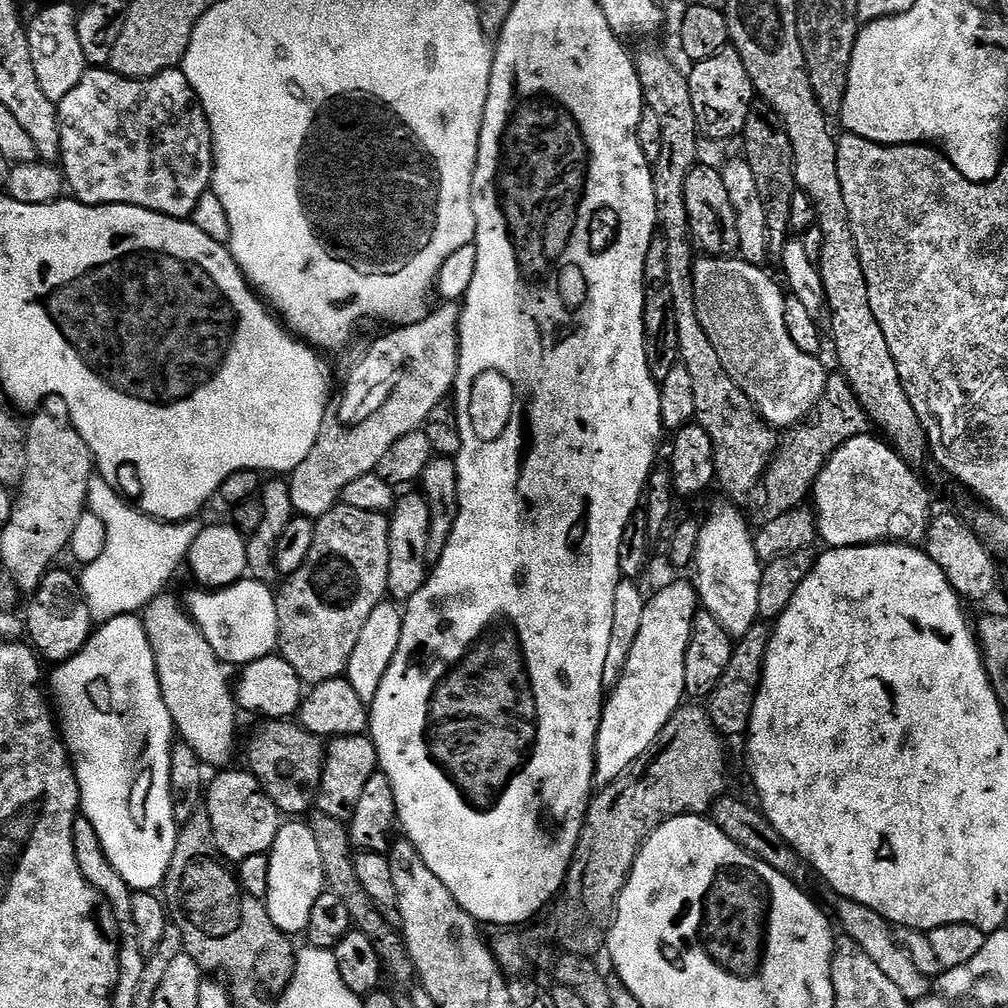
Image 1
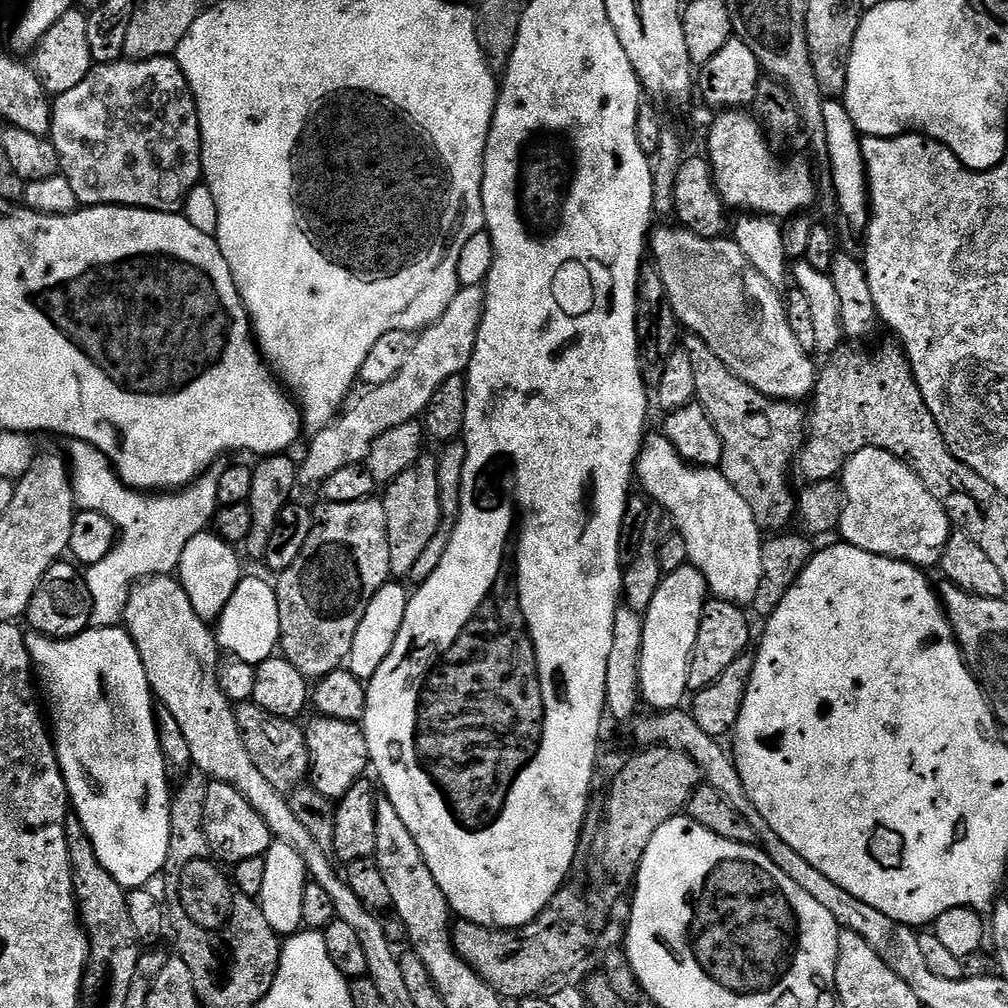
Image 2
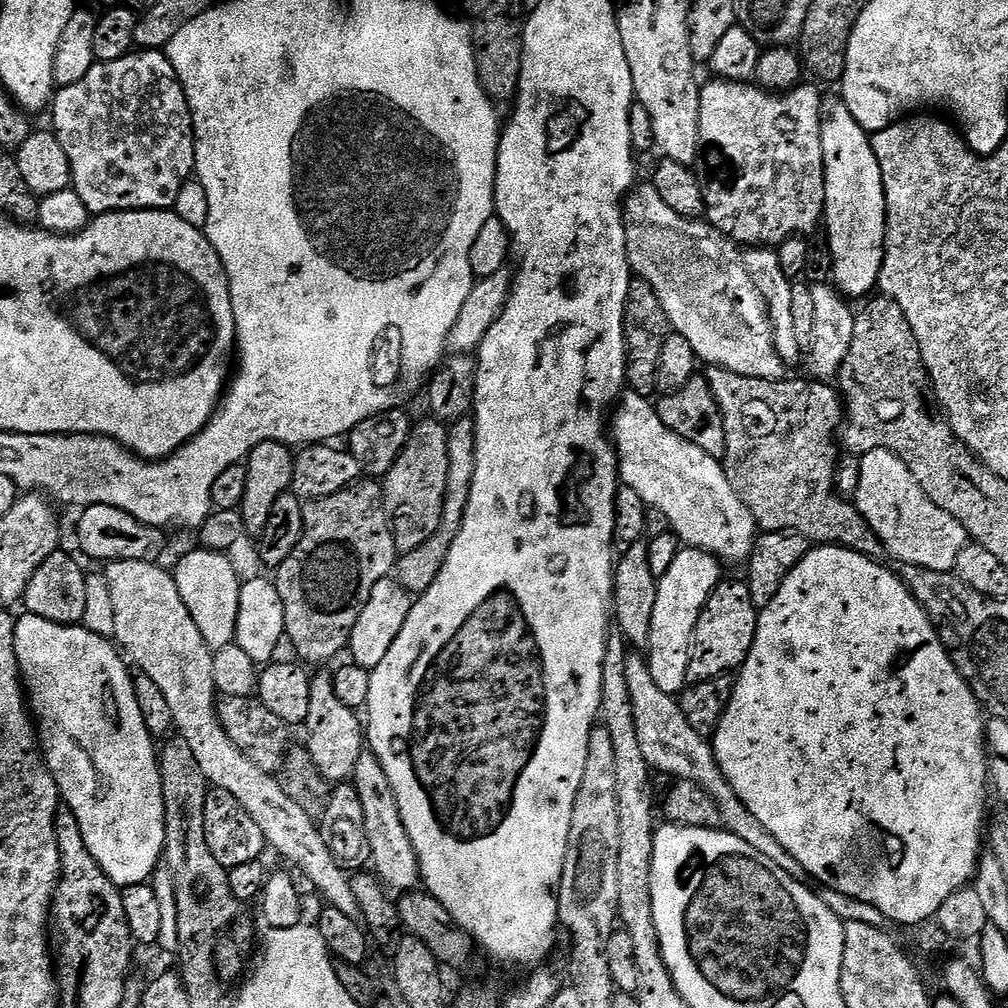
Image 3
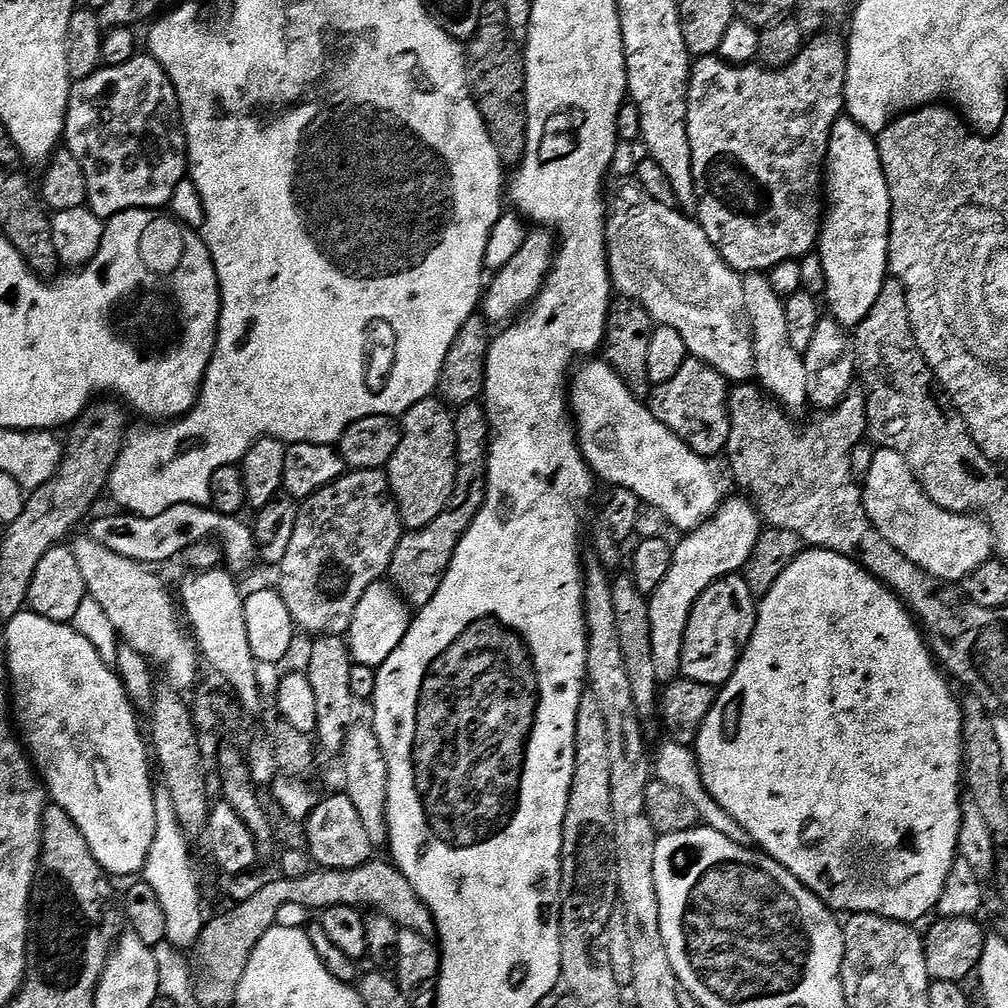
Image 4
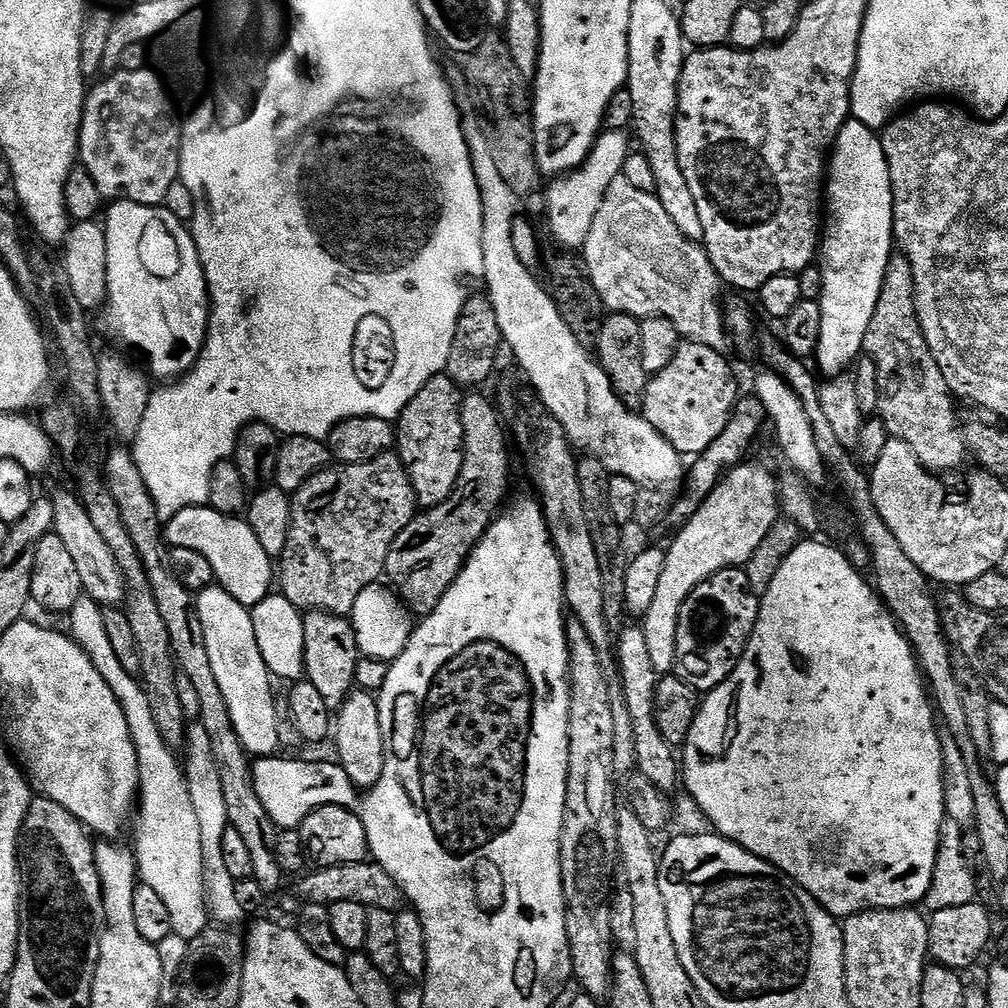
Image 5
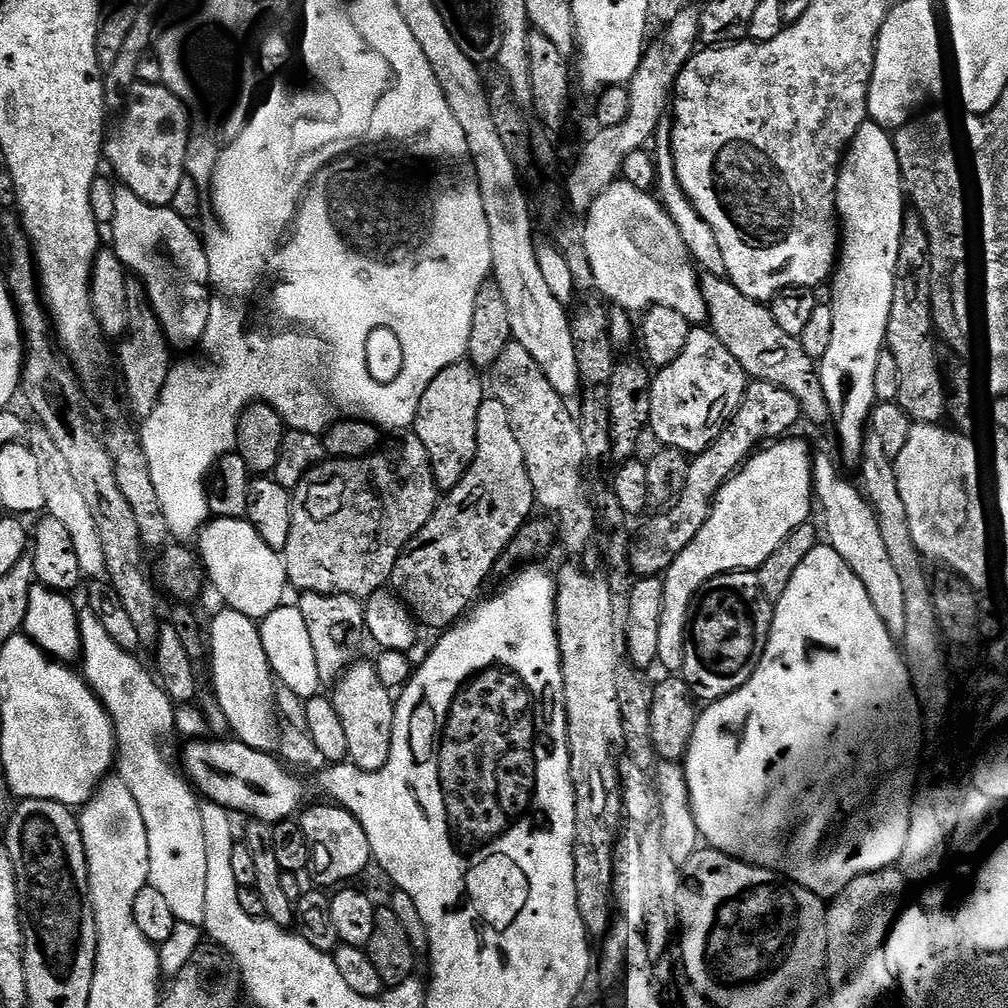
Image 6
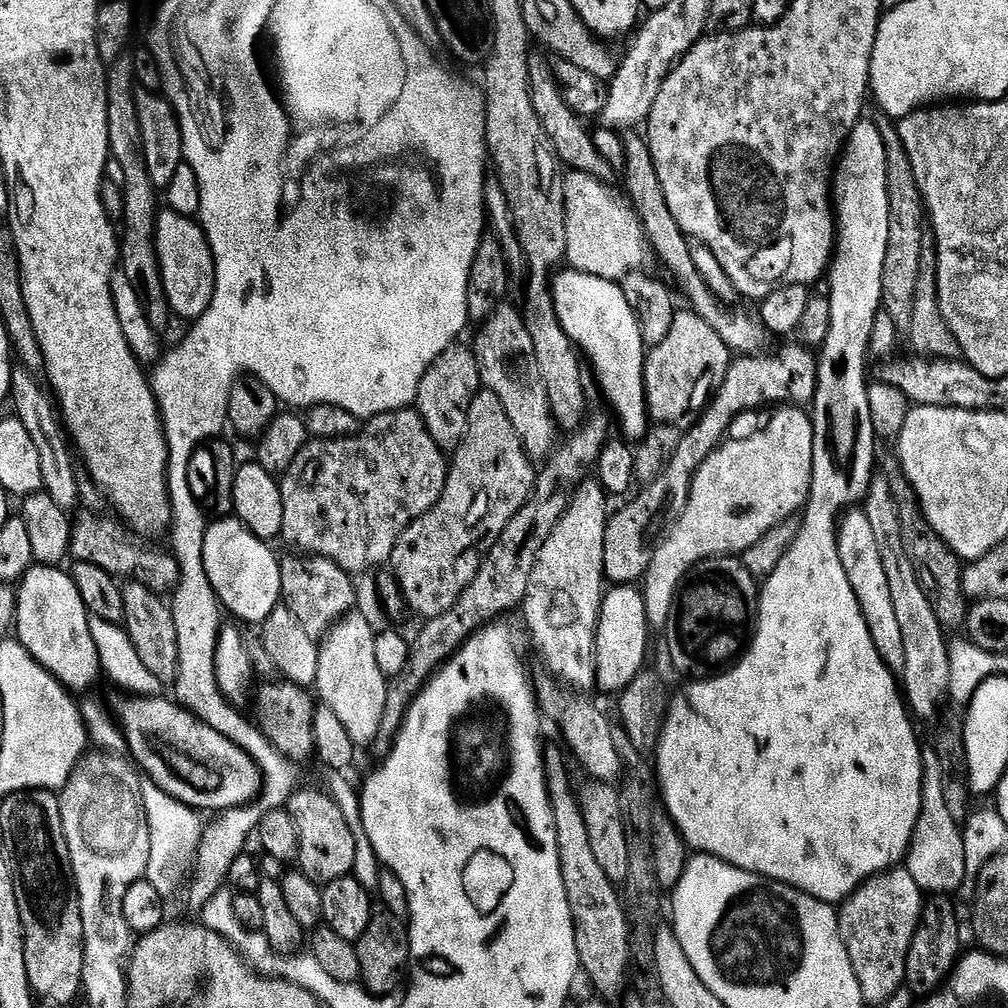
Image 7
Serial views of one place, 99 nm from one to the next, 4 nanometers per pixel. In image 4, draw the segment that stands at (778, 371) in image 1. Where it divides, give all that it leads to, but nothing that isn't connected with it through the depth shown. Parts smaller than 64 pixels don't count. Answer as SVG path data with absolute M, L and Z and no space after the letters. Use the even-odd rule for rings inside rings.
M635 182L622 185L613 196L611 193L606 204L606 219L608 221L608 229L606 230L606 238L608 239L608 273L612 275L613 289L620 296L629 296L631 300L636 300L642 306L646 306L646 310L652 315L652 319L657 325L665 324L674 330L678 330L678 334L682 334L682 342L686 342L689 357L714 366L714 370L721 372L725 380L729 382L751 381L756 375L756 354L754 352L754 342L752 341L752 327L746 314L746 293L742 290L744 278L741 273L735 272L721 258L718 250L710 242L710 238L706 238L706 234L700 229L699 223L695 219L685 216L683 212L673 206L662 206L662 202L650 198L650 194L646 194L644 189Z

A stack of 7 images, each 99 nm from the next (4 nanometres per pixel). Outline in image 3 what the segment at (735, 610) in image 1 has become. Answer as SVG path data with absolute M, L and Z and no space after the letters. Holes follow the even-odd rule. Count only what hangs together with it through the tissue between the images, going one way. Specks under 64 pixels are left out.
M631 390L625 391L618 401L610 424L610 439L616 449L623 487L642 494L645 504L655 511L657 508L668 519L667 527L681 545L709 552L725 565L747 561L758 529L742 498L734 494L734 486L730 486L717 457L674 434L658 418L656 404Z

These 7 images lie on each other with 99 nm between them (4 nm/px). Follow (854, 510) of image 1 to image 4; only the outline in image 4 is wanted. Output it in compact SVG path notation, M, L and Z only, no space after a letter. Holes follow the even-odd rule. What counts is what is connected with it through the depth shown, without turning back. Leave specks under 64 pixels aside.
M880 448L873 459L873 466L867 477L862 480L864 489L864 505L866 514L874 522L874 526L887 538L895 548L910 562L914 562L922 570L934 574L943 580L963 582L967 576L978 566L982 566L988 560L993 559L996 548L996 537L992 534L992 528L979 515L948 512L945 508L938 507L926 495L916 476L910 470L910 466L904 461L904 456L889 448Z

